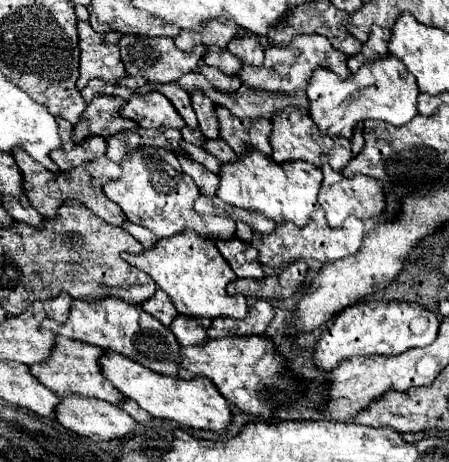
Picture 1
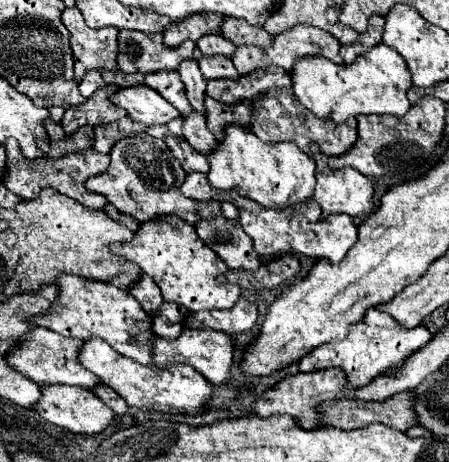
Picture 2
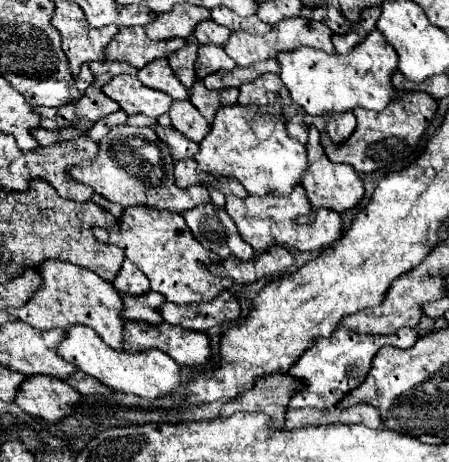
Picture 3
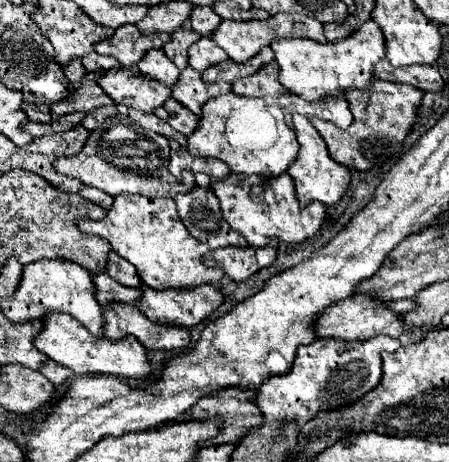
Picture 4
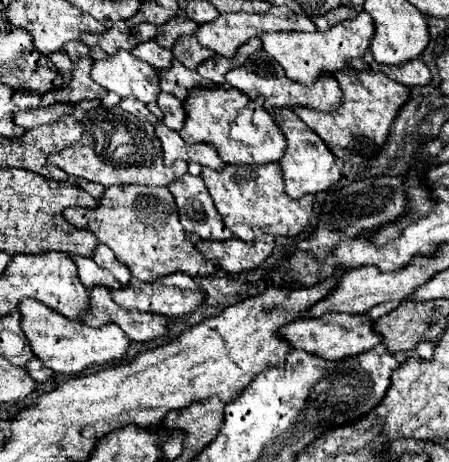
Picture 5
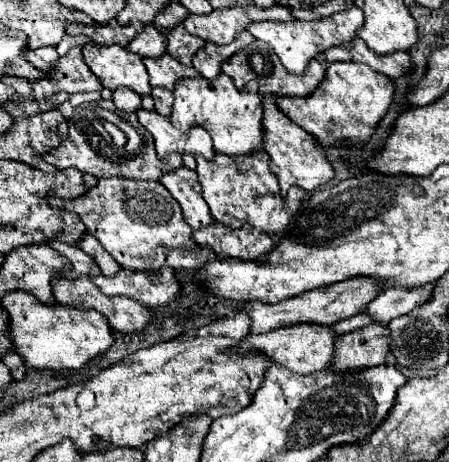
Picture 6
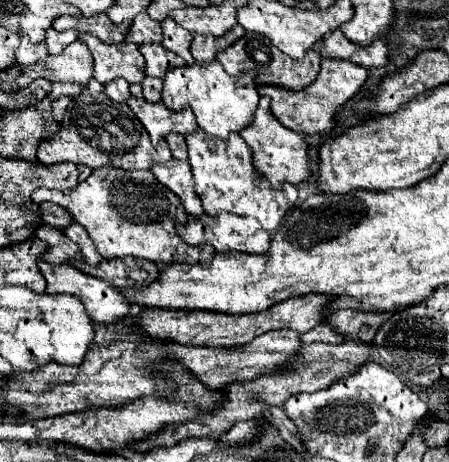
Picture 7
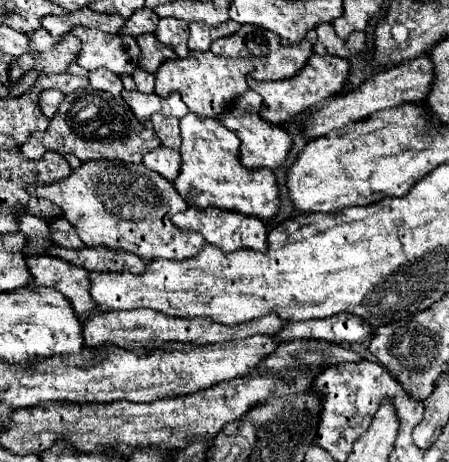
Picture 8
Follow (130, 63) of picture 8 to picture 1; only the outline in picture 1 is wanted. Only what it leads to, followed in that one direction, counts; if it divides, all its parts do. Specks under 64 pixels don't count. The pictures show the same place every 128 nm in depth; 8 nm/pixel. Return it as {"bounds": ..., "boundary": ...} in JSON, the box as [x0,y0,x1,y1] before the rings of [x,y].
{"bounds":[120,92,186,130],"boundary":[[[152,92],[152,94],[144,94],[144,96],[132,96],[130,102],[120,110],[120,114],[124,118],[138,122],[142,128],[158,128],[158,130],[176,128],[176,130],[182,130],[186,126],[184,120],[180,120],[180,114],[176,112],[176,108],[172,108],[172,102],[160,92]]]}

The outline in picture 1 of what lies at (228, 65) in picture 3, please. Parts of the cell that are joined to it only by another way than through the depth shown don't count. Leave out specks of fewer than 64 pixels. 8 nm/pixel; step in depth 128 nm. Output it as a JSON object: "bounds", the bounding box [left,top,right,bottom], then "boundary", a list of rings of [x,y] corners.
{"bounds":[200,64,234,94],"boundary":[[[206,64],[200,68],[200,72],[206,76],[206,80],[208,80],[218,92],[234,94],[234,90],[232,90],[232,78],[230,78],[230,76],[224,76],[222,72],[216,72],[216,68],[208,68]]]}

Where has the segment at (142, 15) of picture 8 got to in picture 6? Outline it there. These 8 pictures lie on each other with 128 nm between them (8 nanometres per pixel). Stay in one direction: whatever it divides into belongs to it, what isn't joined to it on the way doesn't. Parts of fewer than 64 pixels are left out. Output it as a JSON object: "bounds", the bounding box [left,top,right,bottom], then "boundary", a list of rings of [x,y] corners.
{"bounds":[128,24,166,58],"boundary":[[[148,24],[128,44],[128,50],[140,54],[142,58],[160,58],[166,52],[166,36],[162,36],[152,24]]]}

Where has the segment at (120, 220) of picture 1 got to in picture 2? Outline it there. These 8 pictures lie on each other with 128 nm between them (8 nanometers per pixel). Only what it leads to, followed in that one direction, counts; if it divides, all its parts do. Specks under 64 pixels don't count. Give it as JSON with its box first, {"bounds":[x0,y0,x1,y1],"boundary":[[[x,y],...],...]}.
{"bounds":[4,140,110,210],"boundary":[[[6,140],[6,156],[8,156],[8,176],[4,178],[4,184],[10,192],[14,192],[16,196],[20,196],[24,200],[34,200],[34,198],[38,198],[40,190],[54,188],[56,192],[74,198],[76,202],[84,204],[90,210],[104,210],[108,206],[108,200],[104,196],[100,196],[96,192],[90,192],[84,184],[86,184],[88,178],[100,176],[108,170],[110,156],[104,156],[96,150],[88,150],[88,152],[64,156],[60,160],[48,160],[48,158],[26,160],[24,154],[20,152],[20,146],[16,144],[16,140]]]}

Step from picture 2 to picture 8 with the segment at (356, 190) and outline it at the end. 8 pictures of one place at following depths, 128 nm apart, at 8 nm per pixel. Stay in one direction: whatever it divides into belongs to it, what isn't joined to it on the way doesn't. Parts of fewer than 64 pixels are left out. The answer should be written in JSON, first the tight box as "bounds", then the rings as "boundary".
{"bounds":[222,90,292,170],"boundary":[[[248,90],[248,96],[244,96],[244,100],[240,100],[240,104],[236,104],[236,108],[232,108],[232,112],[228,116],[224,116],[222,122],[226,124],[226,128],[232,128],[232,132],[236,132],[236,136],[242,142],[240,144],[240,162],[244,164],[244,168],[278,170],[288,158],[288,152],[292,148],[292,136],[284,128],[262,120],[260,108],[262,108],[262,96],[256,94],[254,90]]]}

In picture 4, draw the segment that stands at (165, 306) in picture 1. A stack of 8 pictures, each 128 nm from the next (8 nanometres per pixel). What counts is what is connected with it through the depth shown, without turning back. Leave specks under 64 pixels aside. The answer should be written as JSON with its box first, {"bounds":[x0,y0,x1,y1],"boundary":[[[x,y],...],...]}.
{"bounds":[106,252,142,288],"boundary":[[[110,252],[106,272],[110,274],[112,280],[116,280],[122,286],[132,286],[132,288],[142,286],[142,280],[140,280],[136,268],[132,264],[128,264],[128,260],[124,260],[122,256],[116,256],[116,252]]]}

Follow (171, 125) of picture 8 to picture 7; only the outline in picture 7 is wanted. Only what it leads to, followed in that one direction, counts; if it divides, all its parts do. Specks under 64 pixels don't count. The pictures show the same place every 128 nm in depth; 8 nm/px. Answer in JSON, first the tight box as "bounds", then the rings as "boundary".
{"bounds":[166,134,188,160],"boundary":[[[176,134],[176,136],[168,136],[166,142],[168,142],[168,146],[170,146],[170,150],[172,150],[172,156],[174,156],[176,160],[188,160],[184,136],[178,136],[178,134]]]}

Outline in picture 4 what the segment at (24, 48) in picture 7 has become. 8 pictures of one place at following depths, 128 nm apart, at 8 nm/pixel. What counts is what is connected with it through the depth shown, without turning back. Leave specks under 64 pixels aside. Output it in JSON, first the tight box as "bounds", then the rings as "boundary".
{"bounds":[64,60,86,88],"boundary":[[[74,60],[72,64],[68,64],[68,68],[64,68],[64,72],[66,72],[66,78],[74,84],[74,88],[80,88],[82,78],[86,74],[86,68],[84,68],[82,60]]]}

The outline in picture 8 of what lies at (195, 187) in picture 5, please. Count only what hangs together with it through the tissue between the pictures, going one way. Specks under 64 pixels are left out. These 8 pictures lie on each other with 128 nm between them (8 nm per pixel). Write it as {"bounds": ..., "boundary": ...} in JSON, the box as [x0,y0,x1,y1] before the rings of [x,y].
{"bounds":[144,146,182,182],"boundary":[[[160,146],[160,148],[156,148],[144,156],[144,166],[158,172],[168,182],[176,182],[180,168],[182,168],[182,158],[180,158],[180,152]]]}

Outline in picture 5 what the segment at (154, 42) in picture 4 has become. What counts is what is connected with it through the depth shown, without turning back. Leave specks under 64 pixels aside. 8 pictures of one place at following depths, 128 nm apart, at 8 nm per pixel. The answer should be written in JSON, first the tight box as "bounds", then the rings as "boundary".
{"bounds":[82,22,142,54],"boundary":[[[120,22],[120,24],[114,24],[110,30],[106,30],[104,34],[96,36],[96,34],[88,34],[84,36],[82,40],[86,46],[100,46],[106,54],[116,54],[118,50],[134,50],[142,38],[136,34],[136,30],[128,28],[126,22]]]}

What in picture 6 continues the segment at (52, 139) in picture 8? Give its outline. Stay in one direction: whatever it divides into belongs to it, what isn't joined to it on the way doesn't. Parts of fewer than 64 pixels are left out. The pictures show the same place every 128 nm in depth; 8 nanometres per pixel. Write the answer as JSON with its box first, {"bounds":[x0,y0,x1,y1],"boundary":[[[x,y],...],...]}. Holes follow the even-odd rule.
{"bounds":[44,100,164,180],"boundary":[[[100,100],[100,102],[82,104],[74,110],[74,114],[68,122],[70,122],[68,138],[56,150],[52,150],[44,156],[44,160],[48,164],[54,164],[60,170],[76,168],[80,172],[94,174],[96,178],[112,178],[112,176],[130,178],[130,180],[160,180],[162,178],[164,172],[162,172],[162,164],[156,156],[152,134],[146,132],[146,128],[140,126],[138,120],[134,122],[132,116],[122,116],[122,112],[118,112],[112,102]],[[102,110],[106,110],[108,118],[102,118]],[[114,116],[120,116],[118,128],[126,134],[124,146],[116,146],[112,134],[104,128],[104,122],[106,120],[112,122]]]}

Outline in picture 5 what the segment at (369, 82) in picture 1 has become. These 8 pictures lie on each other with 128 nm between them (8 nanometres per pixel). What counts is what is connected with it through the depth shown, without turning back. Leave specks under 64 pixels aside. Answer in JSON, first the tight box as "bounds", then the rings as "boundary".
{"bounds":[262,12,376,88],"boundary":[[[360,12],[356,18],[352,20],[344,20],[340,24],[336,24],[334,28],[330,28],[328,32],[314,32],[314,34],[306,34],[306,32],[270,32],[268,36],[262,36],[262,44],[264,50],[280,62],[280,66],[284,68],[286,76],[292,82],[298,82],[300,86],[312,88],[320,76],[324,74],[336,74],[338,70],[346,70],[350,68],[352,58],[362,58],[368,48],[370,42],[376,34],[376,28],[372,24],[372,16],[368,16],[366,12]]]}

